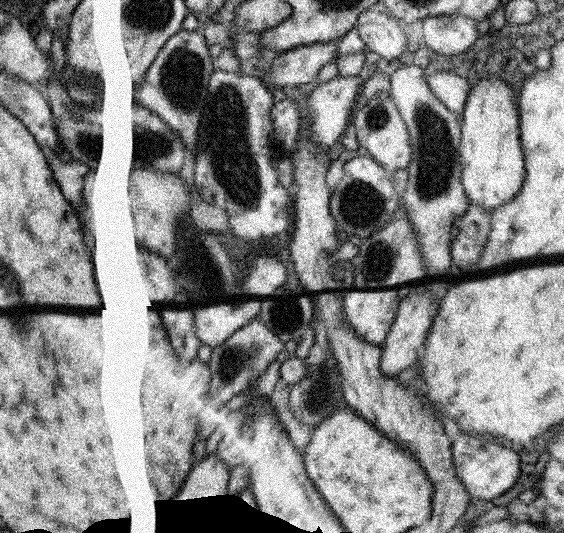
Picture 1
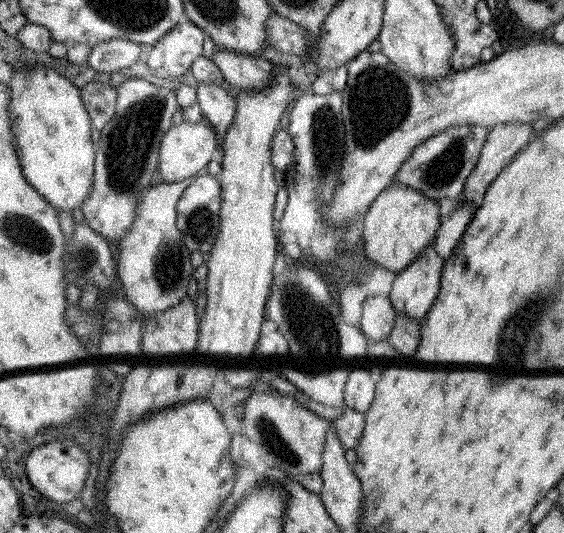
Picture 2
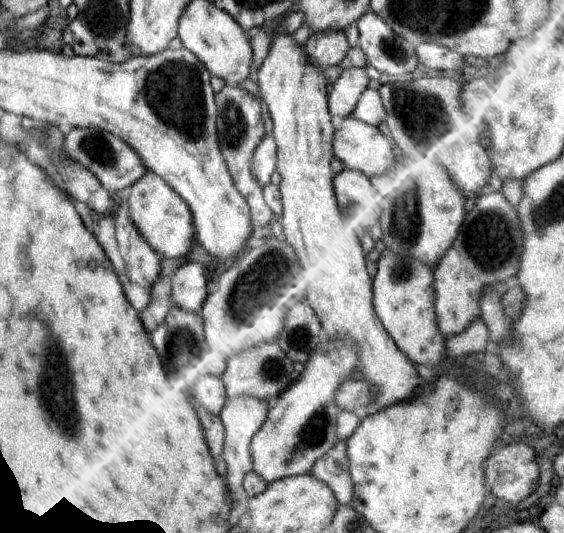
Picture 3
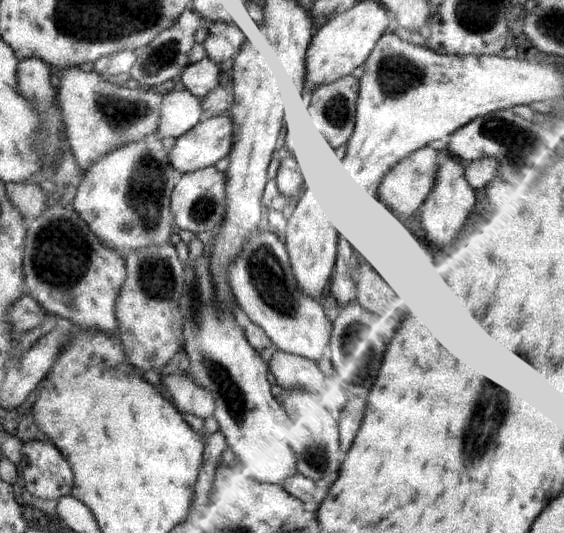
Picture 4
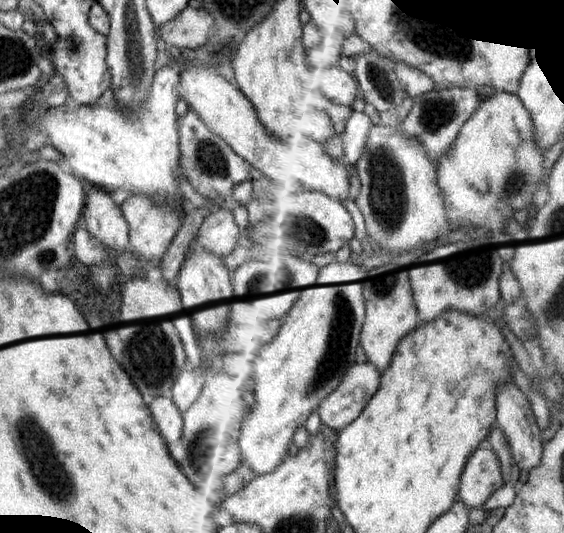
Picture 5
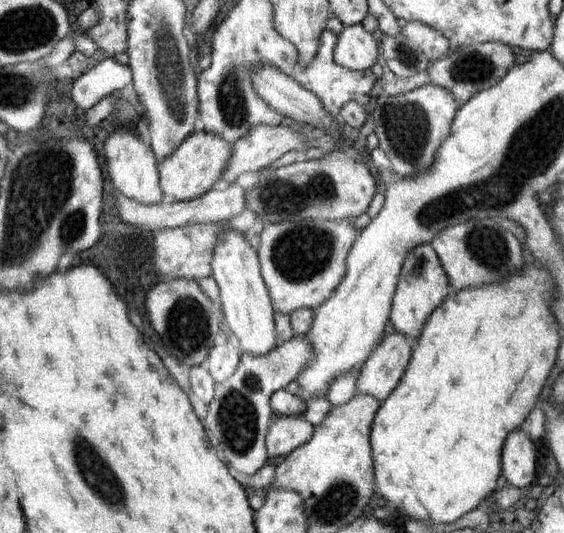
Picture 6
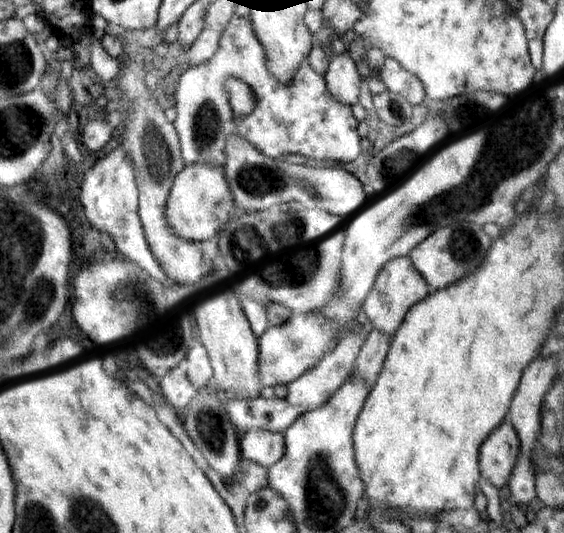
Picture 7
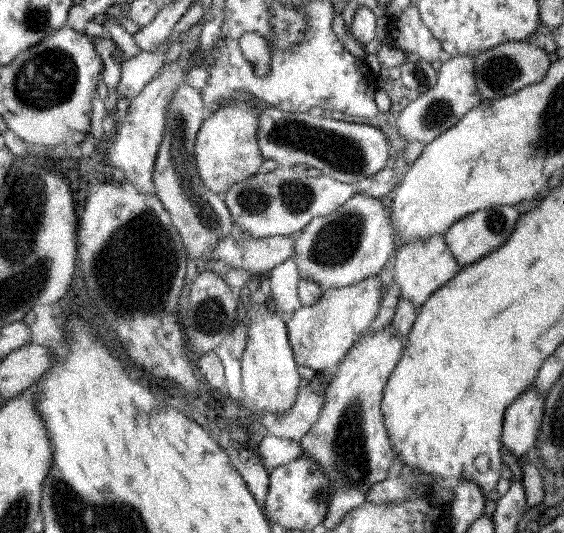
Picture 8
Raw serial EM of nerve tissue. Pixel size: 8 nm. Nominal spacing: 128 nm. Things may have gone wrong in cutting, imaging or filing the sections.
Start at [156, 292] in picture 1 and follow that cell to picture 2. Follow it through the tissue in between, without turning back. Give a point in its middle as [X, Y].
[411, 294]

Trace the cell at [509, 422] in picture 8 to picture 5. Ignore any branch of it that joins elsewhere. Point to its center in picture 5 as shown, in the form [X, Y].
[482, 478]

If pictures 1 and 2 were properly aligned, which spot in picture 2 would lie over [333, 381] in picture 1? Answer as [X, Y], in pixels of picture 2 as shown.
[216, 385]

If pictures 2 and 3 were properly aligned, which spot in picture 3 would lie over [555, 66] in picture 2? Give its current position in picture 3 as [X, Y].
[5, 61]

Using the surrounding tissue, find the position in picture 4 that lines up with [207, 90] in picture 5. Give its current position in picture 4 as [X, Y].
[338, 47]

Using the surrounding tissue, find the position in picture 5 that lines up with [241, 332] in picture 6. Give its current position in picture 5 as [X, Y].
[210, 352]

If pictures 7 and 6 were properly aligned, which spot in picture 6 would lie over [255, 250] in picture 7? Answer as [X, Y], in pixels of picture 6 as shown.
[265, 200]

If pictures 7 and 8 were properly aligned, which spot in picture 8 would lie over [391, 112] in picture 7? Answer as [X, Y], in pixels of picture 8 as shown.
[411, 72]

